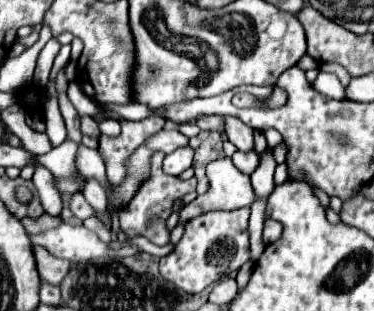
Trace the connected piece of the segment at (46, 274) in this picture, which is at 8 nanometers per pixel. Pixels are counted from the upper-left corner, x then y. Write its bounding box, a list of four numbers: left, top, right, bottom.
[34,246,70,286]

